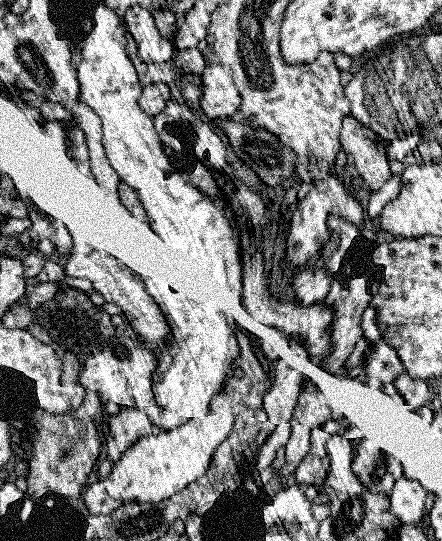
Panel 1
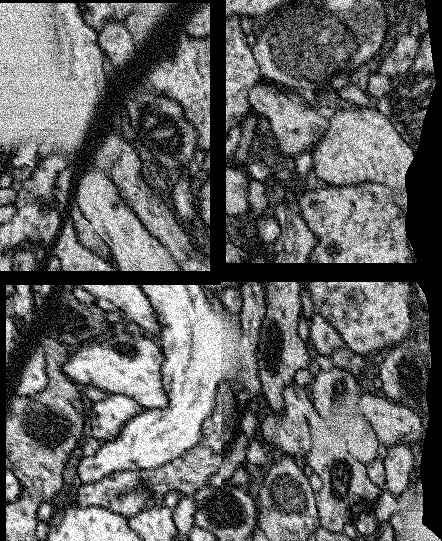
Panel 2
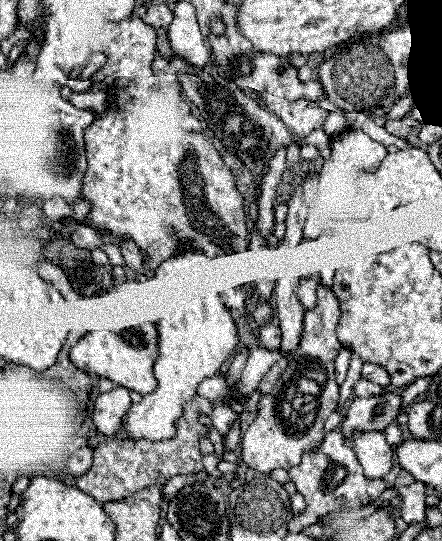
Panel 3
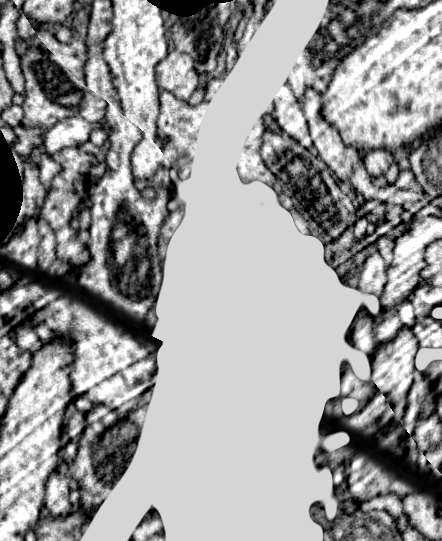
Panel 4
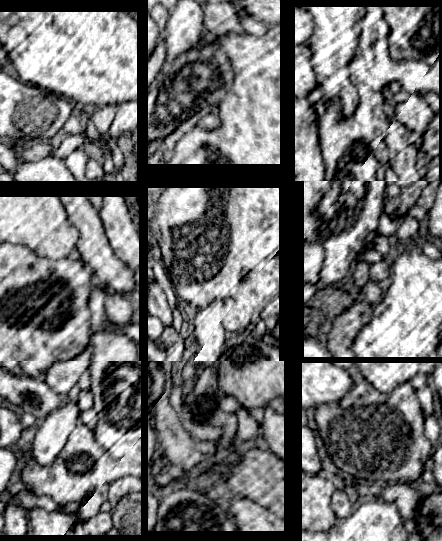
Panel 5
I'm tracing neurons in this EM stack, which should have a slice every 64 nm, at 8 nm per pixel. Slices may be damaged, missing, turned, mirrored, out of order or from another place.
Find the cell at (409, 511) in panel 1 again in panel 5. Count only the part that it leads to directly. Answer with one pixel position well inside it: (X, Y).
(49, 440)

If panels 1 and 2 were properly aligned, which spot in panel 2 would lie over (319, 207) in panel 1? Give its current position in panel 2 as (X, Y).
(240, 167)

